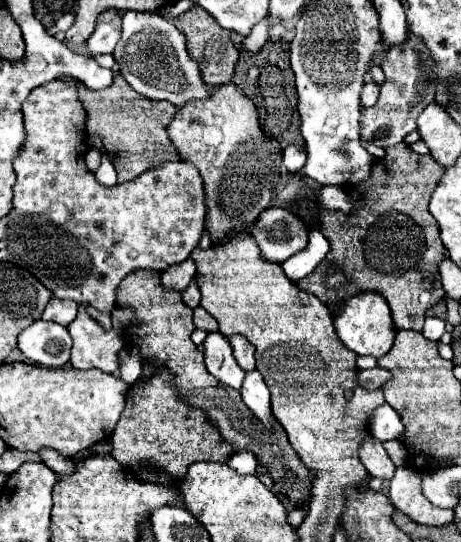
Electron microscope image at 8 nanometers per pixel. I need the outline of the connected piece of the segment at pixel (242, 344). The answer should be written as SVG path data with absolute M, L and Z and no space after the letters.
M239 335L229 337L229 341L231 341L231 347L233 347L233 355L235 355L237 363L241 365L241 369L245 369L245 371L253 369L255 367L255 357L253 357L255 347L245 337L239 337Z

